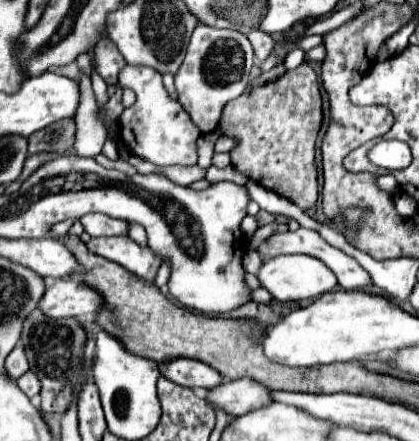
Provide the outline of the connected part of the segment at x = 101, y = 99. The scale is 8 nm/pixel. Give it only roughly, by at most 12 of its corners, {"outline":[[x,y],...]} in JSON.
{"outline":[[92,63],[92,87],[98,103],[106,103],[106,81]]}

